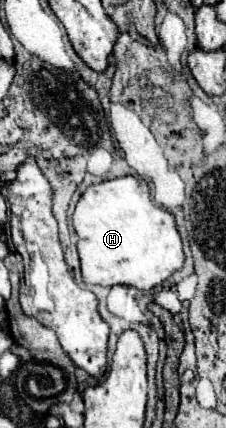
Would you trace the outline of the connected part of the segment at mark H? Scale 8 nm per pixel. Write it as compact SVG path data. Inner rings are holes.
M122 176L90 186L76 204L72 216L78 234L78 254L86 284L126 284L150 290L184 266L182 240L174 216L150 200L144 180Z

